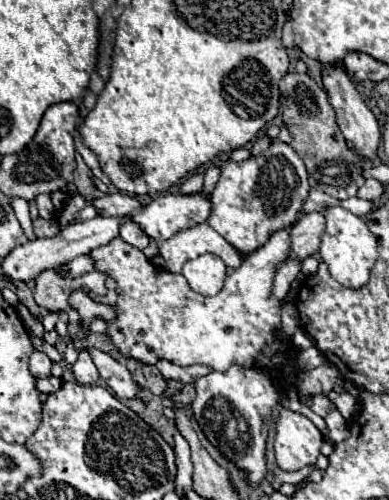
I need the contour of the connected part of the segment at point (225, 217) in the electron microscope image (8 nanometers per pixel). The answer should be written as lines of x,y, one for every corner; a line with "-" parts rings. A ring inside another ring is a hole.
274,141
258,157
248,157
240,163
228,157
220,161
220,179
212,193
212,213
206,223
246,257
260,249
272,233
294,225
302,217
308,191
310,185
304,161
290,145

